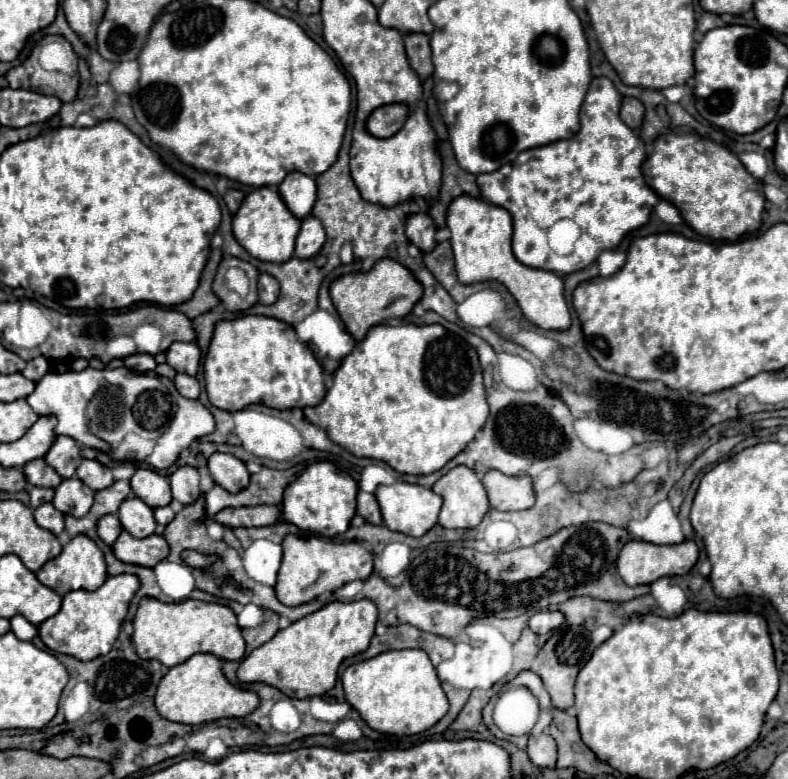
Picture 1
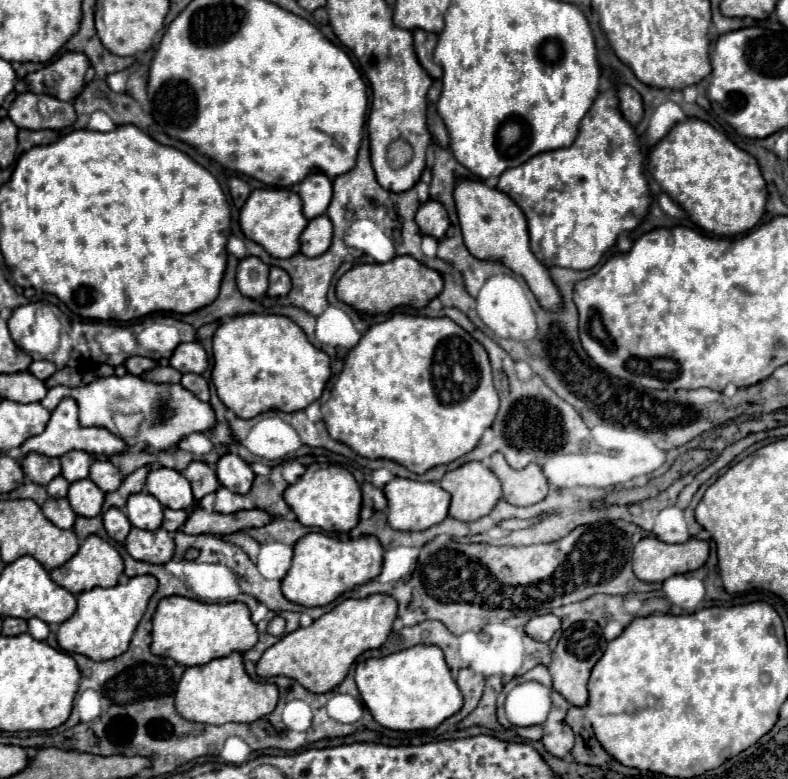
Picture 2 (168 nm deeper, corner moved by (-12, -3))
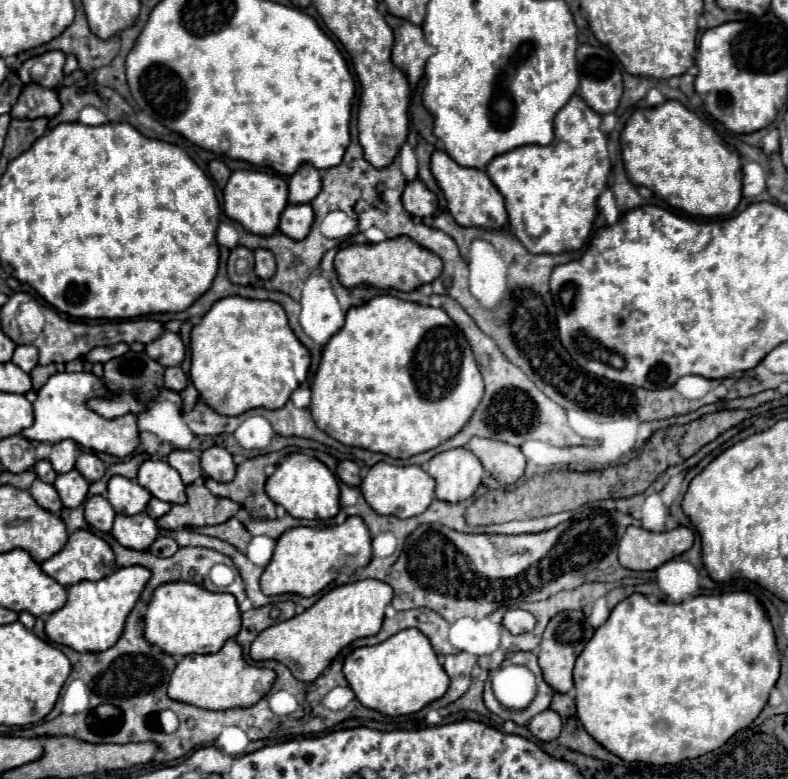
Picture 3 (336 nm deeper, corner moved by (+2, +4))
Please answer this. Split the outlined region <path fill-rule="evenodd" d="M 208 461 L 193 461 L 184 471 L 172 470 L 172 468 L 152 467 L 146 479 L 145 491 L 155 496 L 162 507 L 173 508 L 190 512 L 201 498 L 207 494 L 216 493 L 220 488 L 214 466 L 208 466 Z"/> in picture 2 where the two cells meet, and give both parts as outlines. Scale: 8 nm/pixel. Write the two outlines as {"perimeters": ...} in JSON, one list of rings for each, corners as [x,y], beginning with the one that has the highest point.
{"perimeters":[[[[193,461],[189,466],[182,471],[182,474],[187,478],[191,485],[194,499],[198,502],[207,494],[216,493],[220,488],[214,466],[208,466],[208,461]]],[[[152,467],[146,479],[145,491],[155,496],[162,507],[190,512],[196,505],[192,488],[182,471]]]]}

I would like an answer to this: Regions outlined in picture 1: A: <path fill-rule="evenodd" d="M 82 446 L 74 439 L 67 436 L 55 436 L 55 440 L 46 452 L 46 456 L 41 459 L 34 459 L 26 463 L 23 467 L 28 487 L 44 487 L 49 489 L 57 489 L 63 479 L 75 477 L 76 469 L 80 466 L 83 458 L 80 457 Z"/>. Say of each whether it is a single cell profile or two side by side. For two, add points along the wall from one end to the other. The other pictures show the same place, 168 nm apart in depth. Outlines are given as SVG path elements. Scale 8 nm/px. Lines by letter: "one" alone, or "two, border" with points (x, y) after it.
A: two, border (42, 458), (53, 468), (63, 478)

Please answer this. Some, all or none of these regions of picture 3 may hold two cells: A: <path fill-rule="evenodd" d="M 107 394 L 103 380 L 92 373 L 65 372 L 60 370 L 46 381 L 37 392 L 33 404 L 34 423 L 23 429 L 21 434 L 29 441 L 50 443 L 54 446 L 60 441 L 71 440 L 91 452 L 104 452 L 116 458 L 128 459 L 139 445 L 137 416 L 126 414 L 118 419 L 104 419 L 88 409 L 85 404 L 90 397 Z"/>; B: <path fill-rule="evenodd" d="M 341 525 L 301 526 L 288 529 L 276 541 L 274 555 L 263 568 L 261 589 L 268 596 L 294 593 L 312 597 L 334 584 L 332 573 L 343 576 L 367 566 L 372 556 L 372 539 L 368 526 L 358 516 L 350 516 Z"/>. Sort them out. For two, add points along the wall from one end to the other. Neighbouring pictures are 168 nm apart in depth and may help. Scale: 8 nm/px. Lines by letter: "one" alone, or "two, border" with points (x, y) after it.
A: one
B: one

